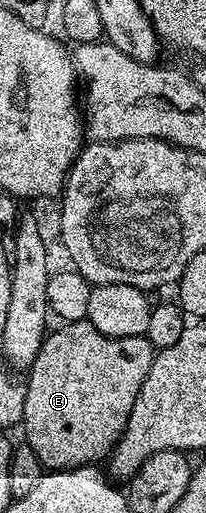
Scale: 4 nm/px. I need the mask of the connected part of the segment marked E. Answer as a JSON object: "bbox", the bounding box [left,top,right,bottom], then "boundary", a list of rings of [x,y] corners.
{"bbox":[21,320,156,471],"boundary":[[[87,320],[59,326],[59,330],[51,329],[47,333],[36,360],[30,365],[30,379],[24,382],[26,395],[21,421],[21,425],[26,426],[24,442],[40,456],[47,471],[98,464],[102,457],[103,461],[113,451],[126,430],[132,404],[136,404],[136,396],[148,376],[148,368],[152,368],[156,353],[154,345],[145,336],[113,338],[97,331]]]}

